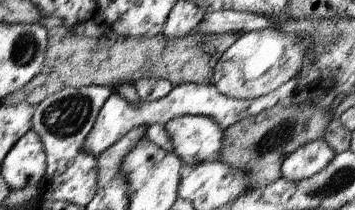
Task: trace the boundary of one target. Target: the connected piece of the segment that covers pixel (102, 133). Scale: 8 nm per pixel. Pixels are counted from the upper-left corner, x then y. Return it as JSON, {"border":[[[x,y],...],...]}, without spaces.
{"border":[[[295,78],[288,80],[277,90],[255,100],[231,99],[221,94],[210,82],[208,84],[201,82],[181,83],[181,86],[173,87],[167,96],[151,102],[141,101],[139,105],[130,103],[127,99],[119,96],[115,89],[113,89],[113,92],[98,112],[98,118],[94,122],[93,128],[89,131],[83,143],[83,148],[87,153],[97,158],[105,149],[113,146],[135,127],[141,125],[148,125],[150,127],[155,123],[165,125],[168,120],[183,115],[203,115],[204,117],[212,118],[224,131],[236,122],[258,115],[262,110],[271,108],[278,102],[281,104],[286,102],[296,89],[296,82]]]}

